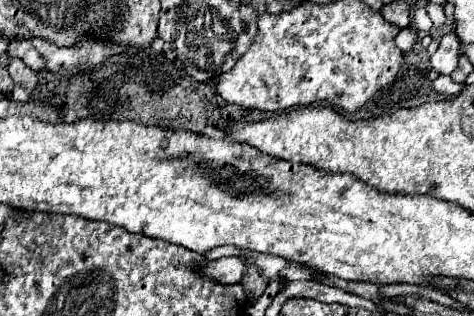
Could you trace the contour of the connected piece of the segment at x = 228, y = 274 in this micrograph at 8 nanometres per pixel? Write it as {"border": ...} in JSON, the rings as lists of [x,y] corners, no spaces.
{"border":[[[230,256],[230,258],[218,258],[218,260],[208,262],[206,266],[200,268],[200,274],[220,284],[236,284],[242,280],[246,270],[248,266],[244,258]]]}

